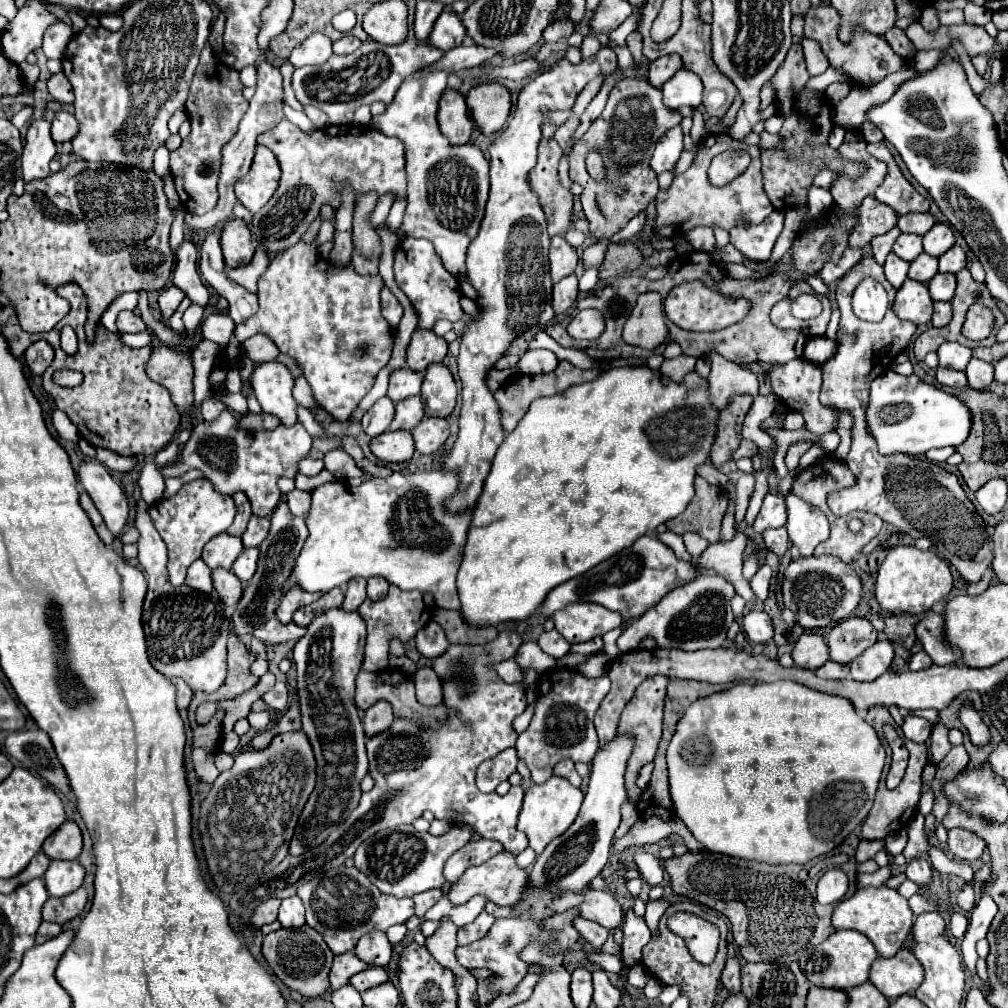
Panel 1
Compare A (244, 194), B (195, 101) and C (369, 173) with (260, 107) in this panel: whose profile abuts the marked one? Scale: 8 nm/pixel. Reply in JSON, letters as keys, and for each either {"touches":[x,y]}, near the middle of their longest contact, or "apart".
{"A":{"touches":[245,175]},"B":{"touches":[218,174]},"C":{"touches":[268,130]}}

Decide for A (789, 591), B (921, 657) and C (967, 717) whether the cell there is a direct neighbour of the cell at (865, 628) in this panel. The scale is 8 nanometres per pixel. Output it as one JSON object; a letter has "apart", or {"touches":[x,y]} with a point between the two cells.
{"A":{"touches":[839,621]},"B":"apart","C":"apart"}

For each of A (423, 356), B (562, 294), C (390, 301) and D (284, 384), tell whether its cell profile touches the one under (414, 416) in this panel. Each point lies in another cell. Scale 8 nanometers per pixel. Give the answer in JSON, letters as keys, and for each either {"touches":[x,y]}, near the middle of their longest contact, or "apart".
{"A":"apart","B":"apart","C":"apart","D":"apart"}

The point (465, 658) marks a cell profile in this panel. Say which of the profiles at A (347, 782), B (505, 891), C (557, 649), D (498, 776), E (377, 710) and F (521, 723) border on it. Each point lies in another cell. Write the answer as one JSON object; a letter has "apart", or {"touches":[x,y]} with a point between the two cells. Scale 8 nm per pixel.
{"A":{"touches":[331,831]},"B":{"touches":[509,851]},"C":"apart","D":{"touches":[480,763]},"E":{"touches":[382,730]},"F":{"touches":[515,719]}}

